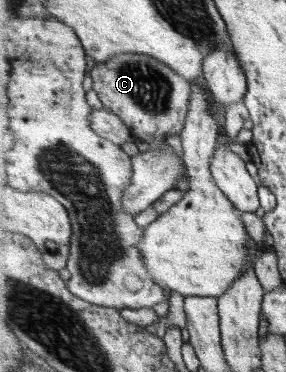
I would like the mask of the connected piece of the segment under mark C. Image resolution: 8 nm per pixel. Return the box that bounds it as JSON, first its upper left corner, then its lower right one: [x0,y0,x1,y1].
[90,54,192,149]

